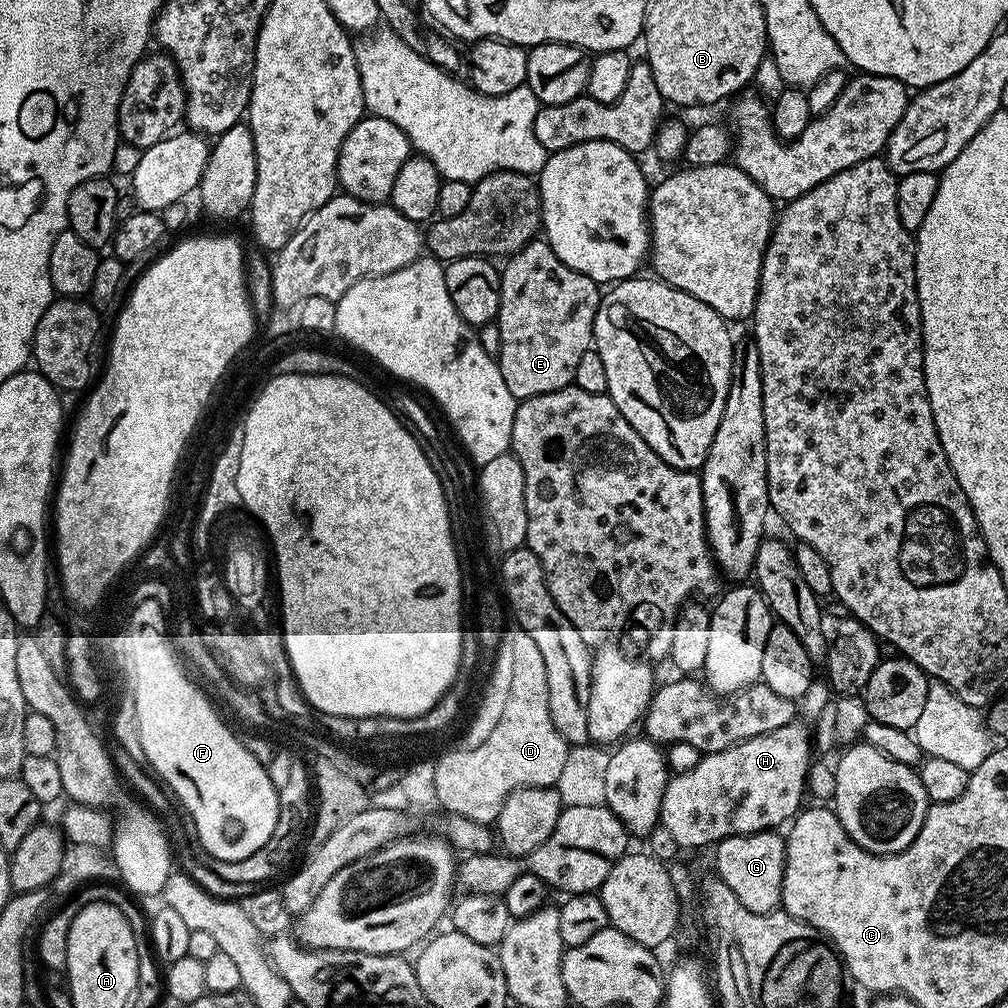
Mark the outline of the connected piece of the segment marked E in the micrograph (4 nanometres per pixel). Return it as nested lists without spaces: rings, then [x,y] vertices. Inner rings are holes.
[[[547,239],[531,240],[522,250],[507,257],[500,273],[500,337],[502,346],[498,363],[502,379],[516,401],[529,400],[538,394],[569,387],[576,379],[578,361],[593,347],[594,318],[600,305],[601,289],[586,274],[578,274],[554,254]]]

